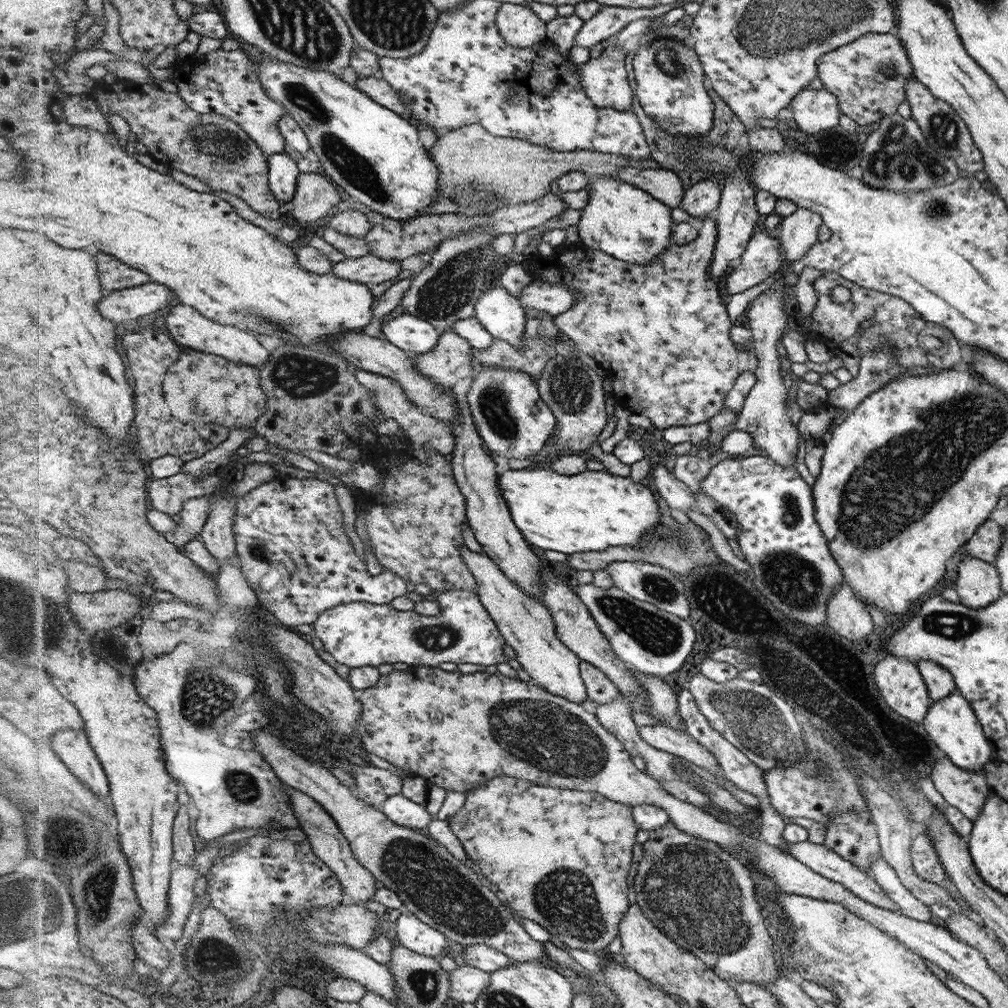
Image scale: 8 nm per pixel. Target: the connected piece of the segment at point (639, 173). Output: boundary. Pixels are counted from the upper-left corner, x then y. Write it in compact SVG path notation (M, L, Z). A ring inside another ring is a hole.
M623 166L618 173L612 175L631 185L641 187L654 198L660 199L672 208L681 206L685 189L676 173L667 168L648 169L635 166Z

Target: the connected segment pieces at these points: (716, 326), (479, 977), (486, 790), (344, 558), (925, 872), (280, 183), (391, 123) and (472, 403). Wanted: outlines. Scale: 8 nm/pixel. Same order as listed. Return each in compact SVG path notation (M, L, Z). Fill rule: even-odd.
M715 215L704 217L703 222L696 240L684 245L670 244L666 252L645 265L624 262L605 251L588 248L580 241L573 245L561 244L549 255L532 253L522 262L534 279L565 284L577 294L577 301L566 312L555 316L554 324L580 352L592 356L606 371L615 397L613 405L621 406L632 415L646 416L660 430L672 426L696 426L716 417L724 410L724 397L740 376L740 352L728 336L732 322L710 270L717 244ZM668 282L698 288L668 288Z
M471 965L461 966L451 973L449 996L462 1002L475 1003L480 993L488 990L490 973L486 973Z
M510 775L497 776L478 785L476 788L465 793L464 805L448 820L452 832L460 839L465 853L476 865L495 888L500 892L503 901L520 919L533 920L540 924L557 943L566 949L587 950L595 952L609 946L614 938L620 933L620 925L625 914L628 913L628 900L626 900L626 890L628 890L628 866L632 864L632 846L636 842L638 825L634 824L633 807L624 802L614 802L613 799L606 798L598 792L588 792L584 790L560 789L558 787L540 786L537 783L512 778Z
M281 476L265 486L251 490L242 498L236 500L235 533L237 536L237 555L240 559L240 566L247 575L249 584L258 593L258 596L261 597L261 602L265 603L265 608L273 614L273 618L286 628L295 629L295 627L300 626L300 624L312 625L325 610L332 609L334 606L346 604L348 602L389 604L394 598L406 594L406 580L394 574L394 571L384 569L376 576L370 576L370 574L366 572L366 564L358 558L358 554L356 554L356 550L354 550L350 538L346 536L346 530L344 530L344 516L342 512L340 512L340 504L338 504L338 498L336 498L335 486L328 482L324 482L324 480Z
M926 832L920 833L911 842L911 861L914 872L924 880L942 885L947 879L945 867Z
M288 150L271 155L271 185L282 205L289 206L293 199L298 175L301 173L297 166L297 159L288 154Z
M262 53L258 71L262 72L265 89L285 106L286 112L305 132L311 148L309 154L319 160L322 172L342 186L351 200L366 204L368 209L381 214L384 219L408 221L427 215L426 206L437 200L440 170L430 157L430 151L420 142L419 130L410 120L402 118L397 111L374 102L356 86L343 82L340 76L294 66Z
M482 366L482 370L473 377L472 388L468 392L467 402L473 415L473 422L477 432L484 440L484 448L494 451L500 461L534 459L538 453L542 454L544 444L552 438L557 429L556 416L550 411L549 405L541 398L536 383L529 374L522 370L508 370L499 366Z

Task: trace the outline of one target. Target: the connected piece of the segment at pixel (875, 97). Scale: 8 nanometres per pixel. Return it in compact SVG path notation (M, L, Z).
M894 32L865 34L848 46L826 53L818 63L817 76L823 89L836 94L841 114L854 119L860 126L896 114L898 106L906 100L906 85L914 76L908 51Z

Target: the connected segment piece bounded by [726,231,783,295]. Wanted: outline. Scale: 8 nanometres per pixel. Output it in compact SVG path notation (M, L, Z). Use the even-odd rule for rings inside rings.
M757 231L742 253L742 261L726 279L728 294L734 295L766 280L783 265L783 250L777 238Z

